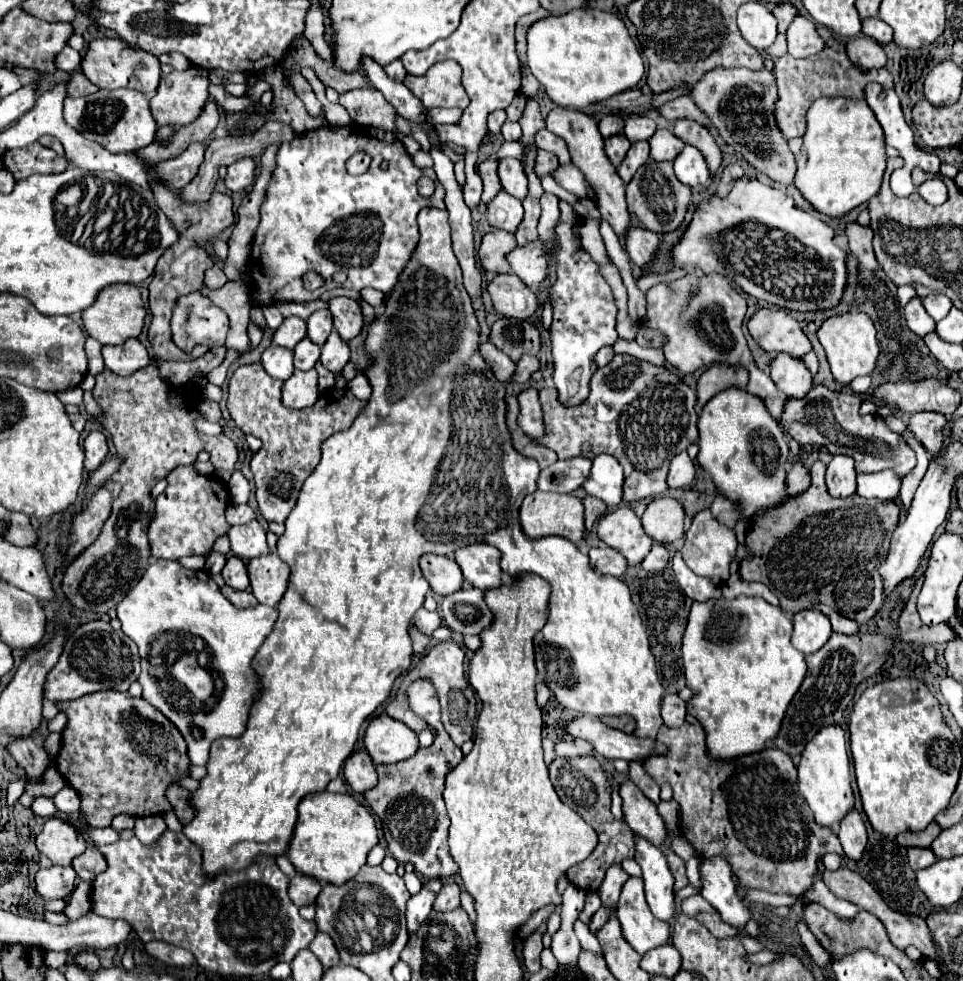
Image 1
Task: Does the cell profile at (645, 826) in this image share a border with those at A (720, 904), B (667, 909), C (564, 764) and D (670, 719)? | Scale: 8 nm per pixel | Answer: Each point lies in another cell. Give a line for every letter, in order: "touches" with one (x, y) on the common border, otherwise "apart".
A: apart
B: touches (647, 840)
C: touches (629, 826)
D: apart

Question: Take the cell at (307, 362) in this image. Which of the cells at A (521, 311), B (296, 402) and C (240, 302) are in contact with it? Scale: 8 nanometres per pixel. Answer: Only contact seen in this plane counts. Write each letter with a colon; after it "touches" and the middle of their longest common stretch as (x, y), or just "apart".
A: apart
B: touches (304, 370)
C: apart

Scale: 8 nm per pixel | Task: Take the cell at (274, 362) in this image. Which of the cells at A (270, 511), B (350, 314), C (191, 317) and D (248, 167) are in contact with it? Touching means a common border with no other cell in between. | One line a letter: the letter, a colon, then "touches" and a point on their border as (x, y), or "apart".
A: touches (269, 374)
B: apart
C: apart
D: apart

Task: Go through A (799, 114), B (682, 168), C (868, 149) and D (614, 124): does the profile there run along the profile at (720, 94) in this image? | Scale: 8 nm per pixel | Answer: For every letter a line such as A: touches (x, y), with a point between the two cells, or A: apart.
A: touches (774, 109)
B: apart
C: touches (795, 169)
D: apart

